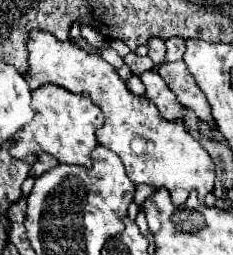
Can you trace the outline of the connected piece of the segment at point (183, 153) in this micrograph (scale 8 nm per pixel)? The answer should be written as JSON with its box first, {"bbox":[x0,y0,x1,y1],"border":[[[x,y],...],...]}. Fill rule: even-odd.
{"bbox":[24,30,216,206],"border":[[[40,30],[30,32],[26,48],[28,48],[28,70],[24,72],[24,78],[30,86],[30,90],[34,90],[42,84],[56,84],[56,86],[62,86],[62,88],[76,92],[76,94],[88,94],[90,100],[104,114],[104,126],[100,130],[96,130],[98,144],[106,146],[108,150],[114,150],[120,156],[120,160],[128,172],[128,178],[134,184],[148,184],[156,190],[166,188],[170,192],[172,202],[178,206],[186,202],[190,192],[196,192],[198,200],[204,202],[202,198],[214,190],[214,176],[216,176],[214,162],[208,156],[208,152],[202,148],[202,144],[190,132],[186,132],[182,122],[164,120],[160,116],[158,108],[148,98],[140,98],[140,96],[134,96],[132,92],[128,92],[126,84],[120,80],[114,66],[110,66],[106,60],[102,60],[96,52],[86,52],[84,48],[80,48],[72,40],[60,42],[60,40],[56,40],[56,36],[48,34],[48,32],[40,32]]]}

